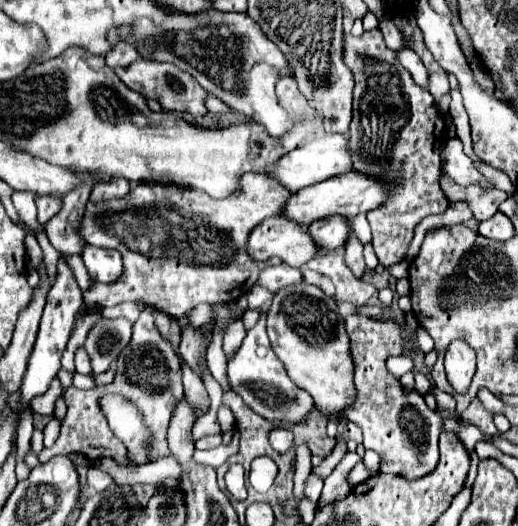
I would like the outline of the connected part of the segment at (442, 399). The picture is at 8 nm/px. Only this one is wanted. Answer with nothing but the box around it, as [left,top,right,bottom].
[428,388,456,411]

